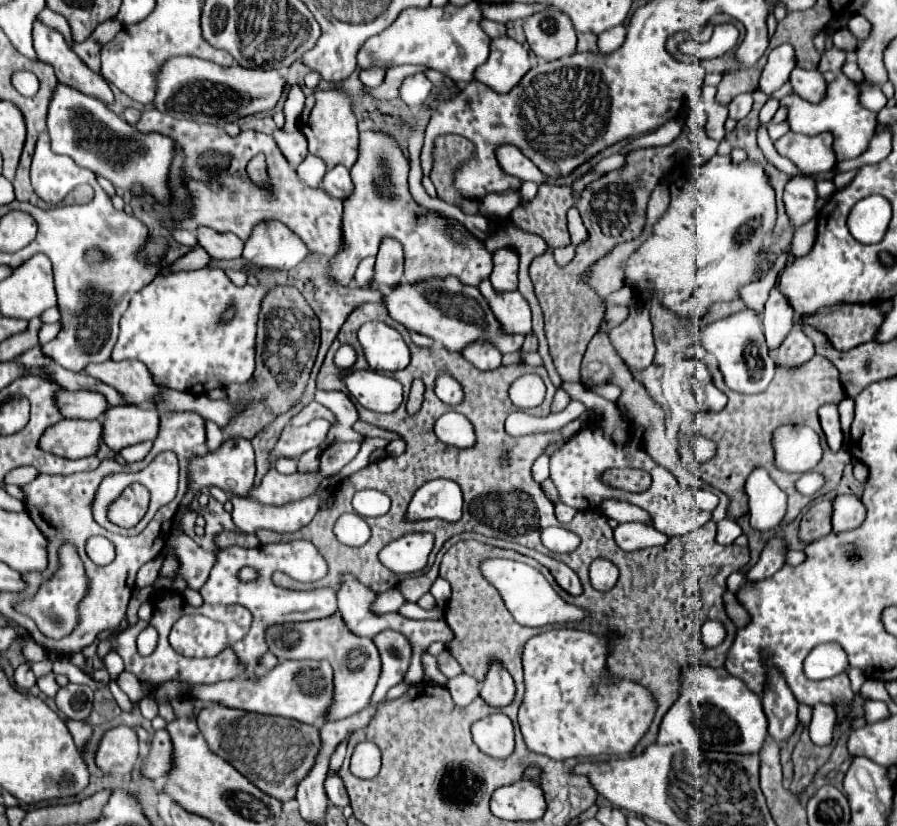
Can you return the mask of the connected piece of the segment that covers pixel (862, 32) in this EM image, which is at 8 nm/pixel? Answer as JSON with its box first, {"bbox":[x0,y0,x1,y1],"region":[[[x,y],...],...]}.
{"bbox":[847,15,871,41],"region":[[[853,15],[853,17],[847,21],[847,29],[849,29],[859,41],[863,41],[863,37],[867,37],[869,31],[871,31],[871,23],[869,23],[863,15]]]}

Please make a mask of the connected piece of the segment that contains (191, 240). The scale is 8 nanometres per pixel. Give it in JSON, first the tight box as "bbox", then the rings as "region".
{"bbox":[173,230,197,247],"region":[[[176,230],[173,232],[173,238],[180,244],[195,247],[197,245],[196,230]]]}

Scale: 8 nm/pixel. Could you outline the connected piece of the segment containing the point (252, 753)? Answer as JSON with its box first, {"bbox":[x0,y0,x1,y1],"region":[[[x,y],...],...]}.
{"bbox":[197,703,321,803],"region":[[[219,703],[199,713],[197,727],[215,755],[229,761],[243,777],[257,785],[257,789],[269,793],[269,797],[277,797],[281,803],[295,799],[297,785],[303,781],[305,773],[313,769],[313,761],[317,761],[317,753],[321,753],[321,735],[315,725],[229,709]]]}

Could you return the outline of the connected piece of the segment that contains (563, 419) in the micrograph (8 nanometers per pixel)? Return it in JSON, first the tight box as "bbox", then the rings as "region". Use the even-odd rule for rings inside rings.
{"bbox":[505,401,587,437],"region":[[[571,401],[569,407],[565,407],[559,415],[547,415],[547,417],[533,417],[525,411],[515,411],[505,421],[505,431],[513,437],[523,435],[535,435],[535,433],[551,433],[565,427],[571,419],[577,419],[587,407],[583,407],[579,401]]]}

